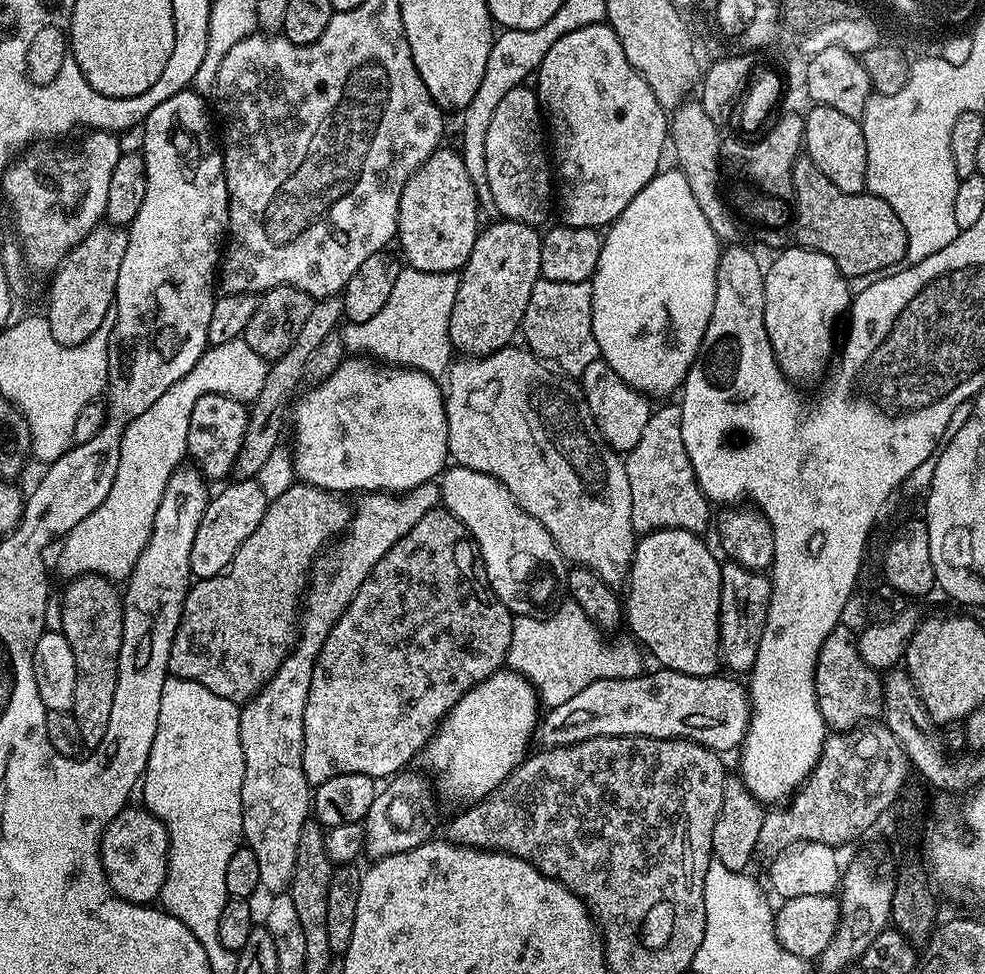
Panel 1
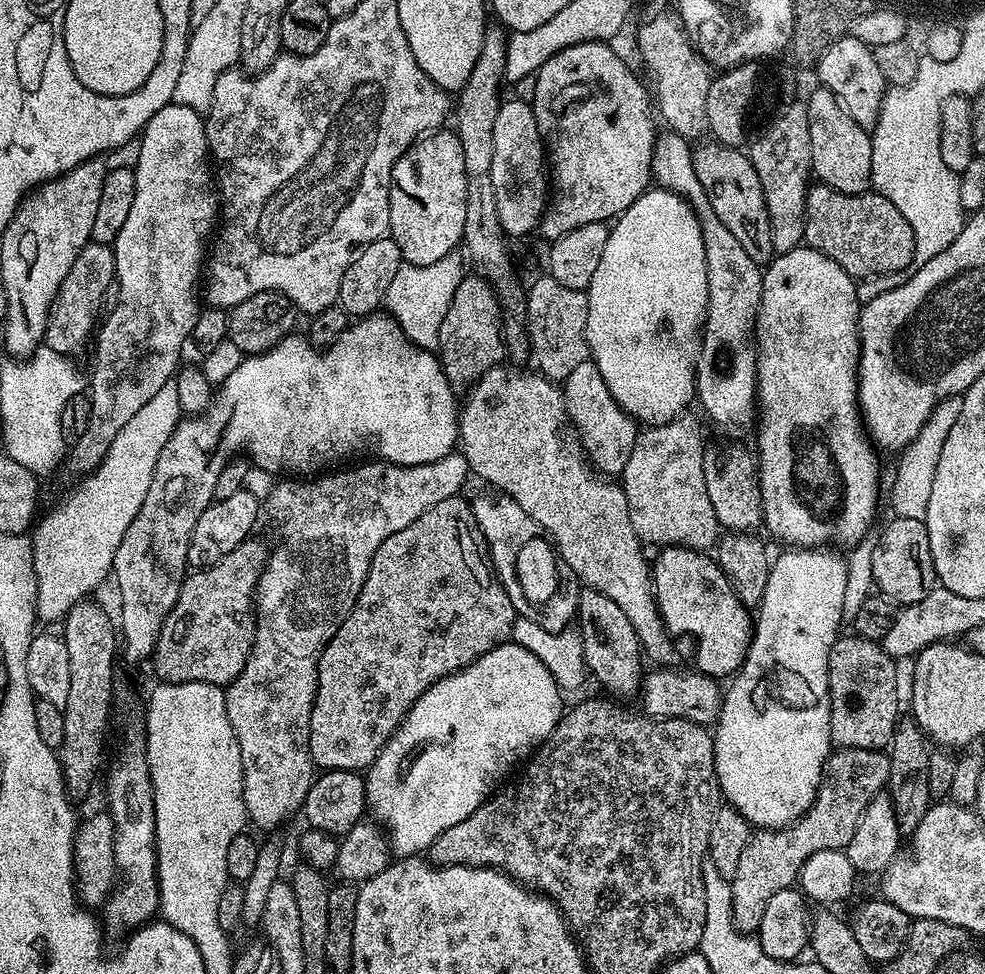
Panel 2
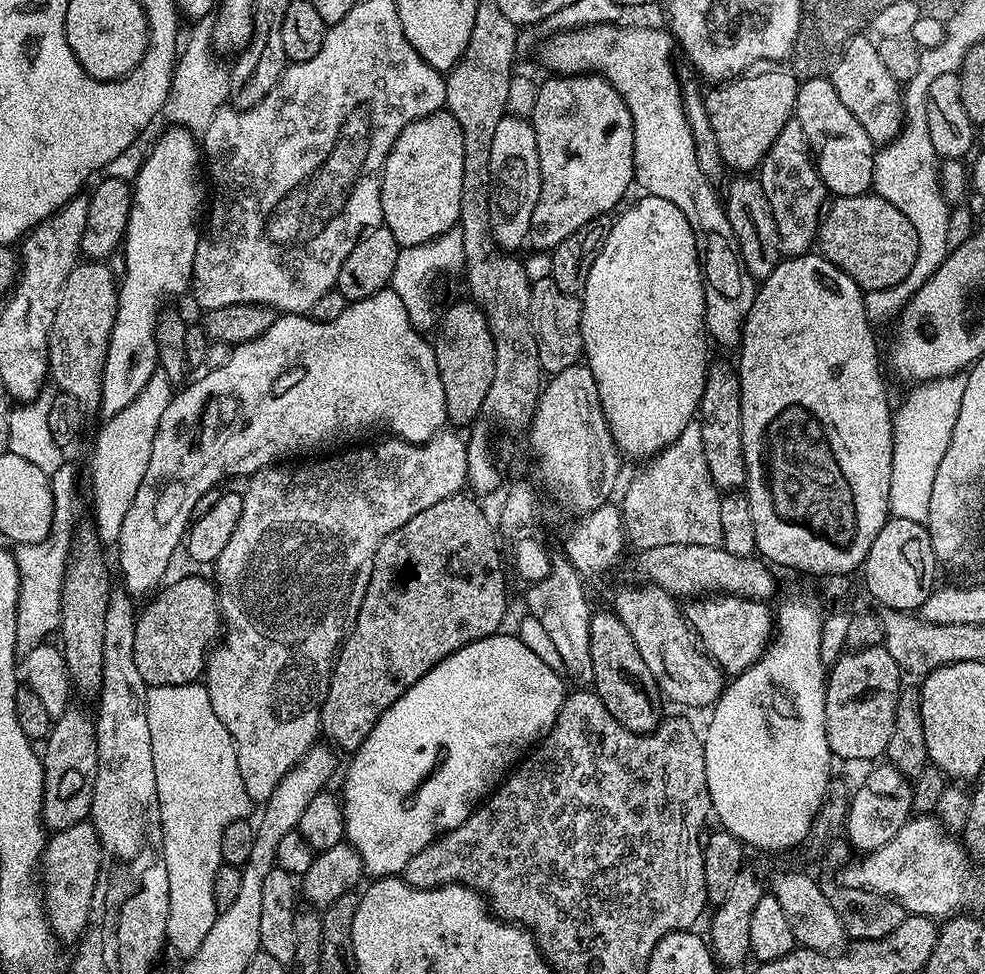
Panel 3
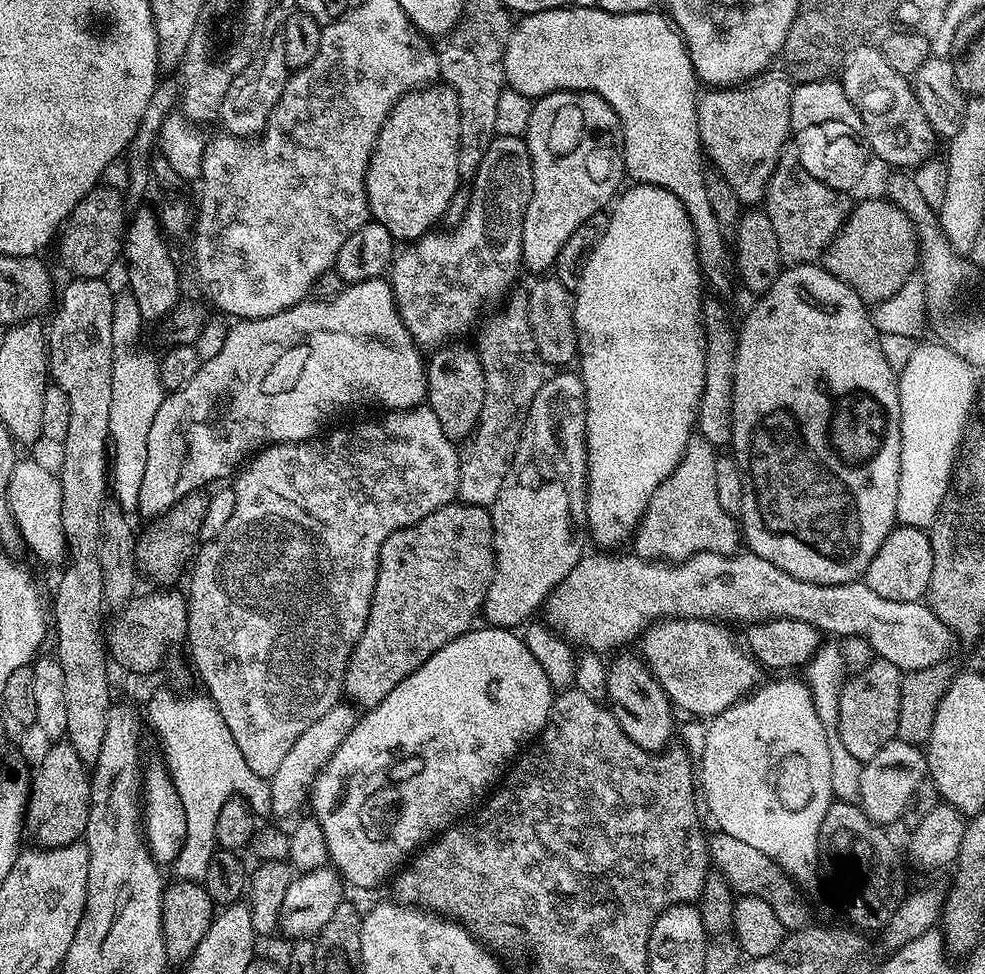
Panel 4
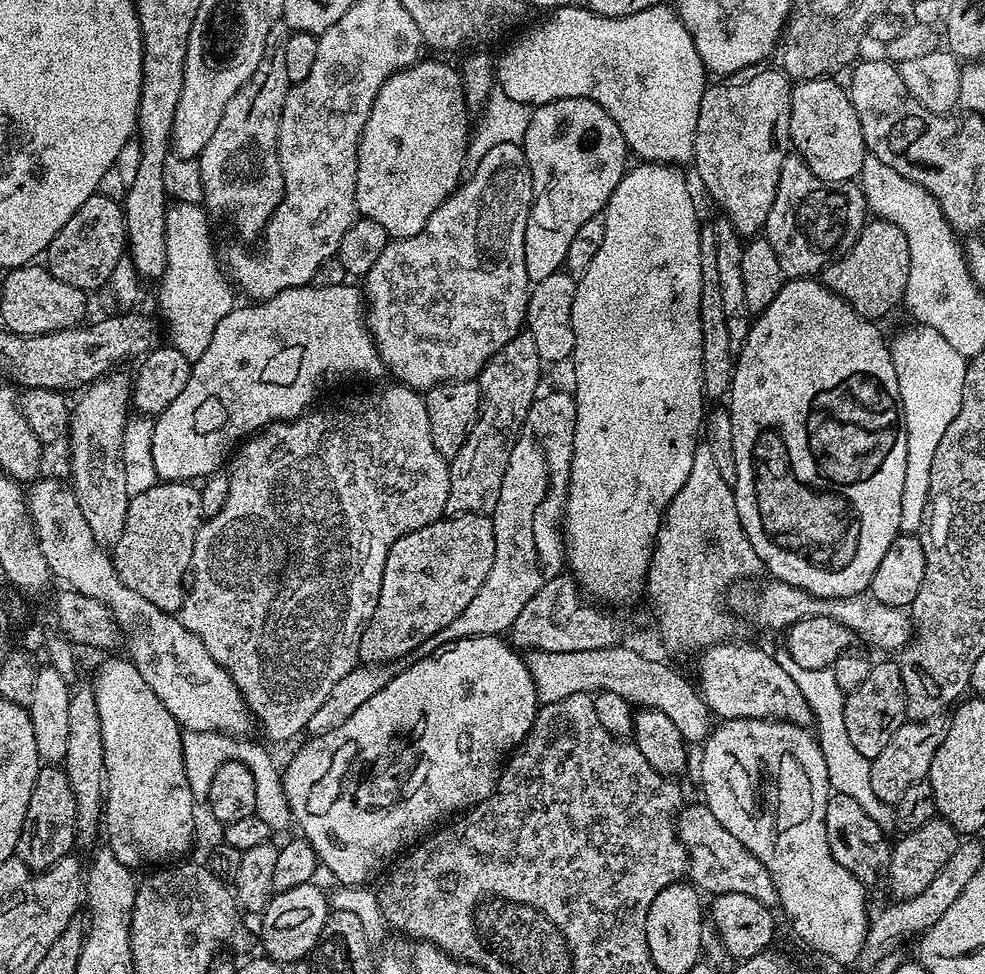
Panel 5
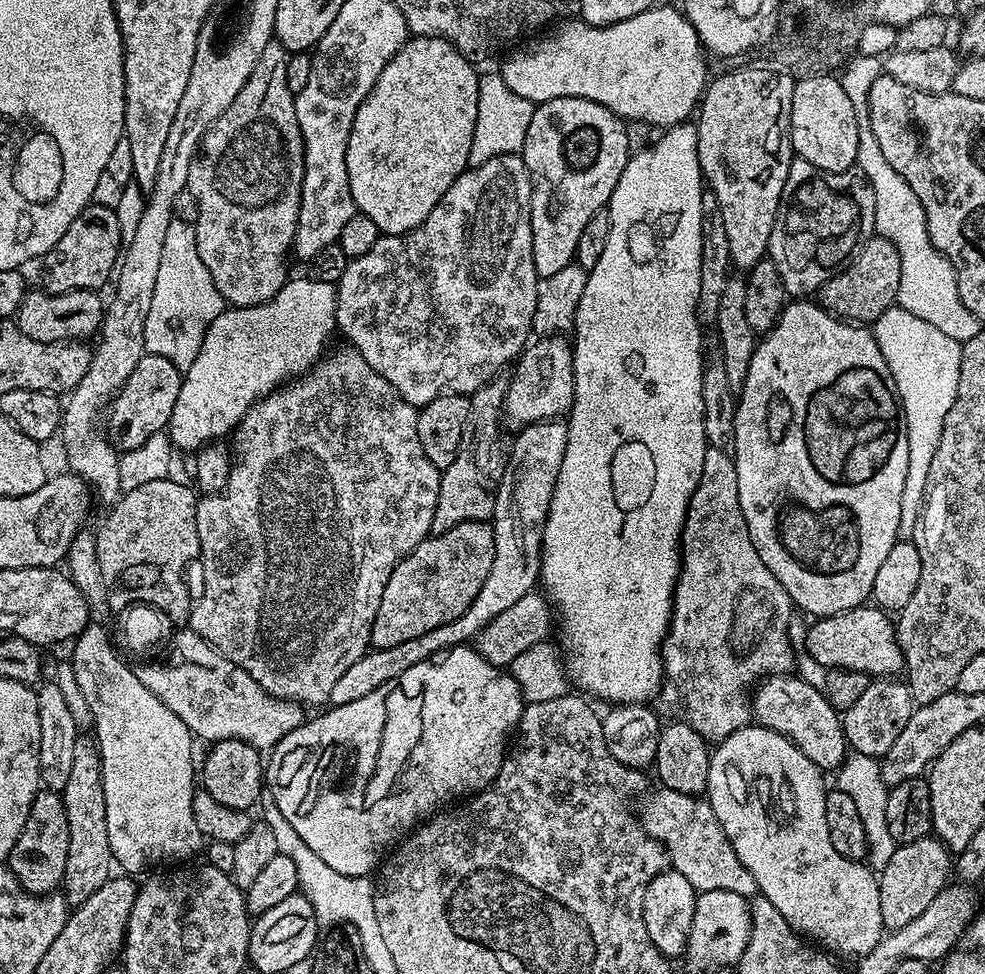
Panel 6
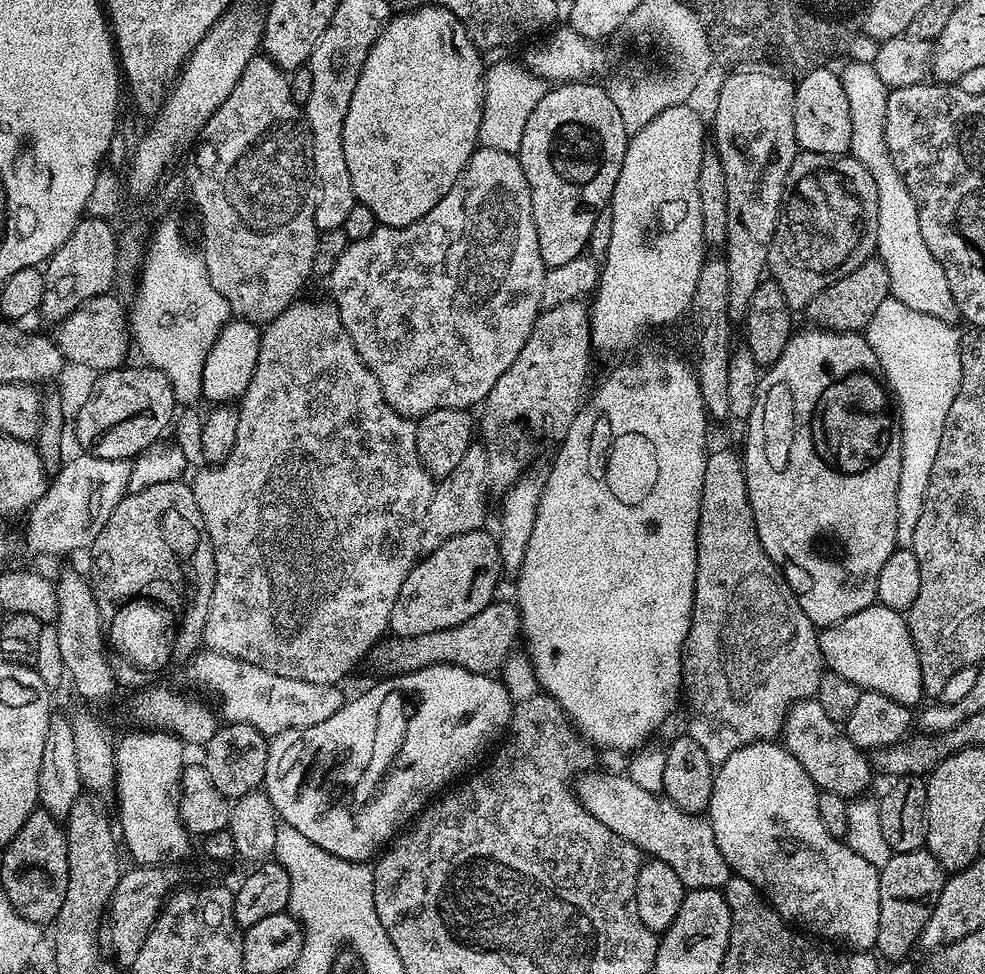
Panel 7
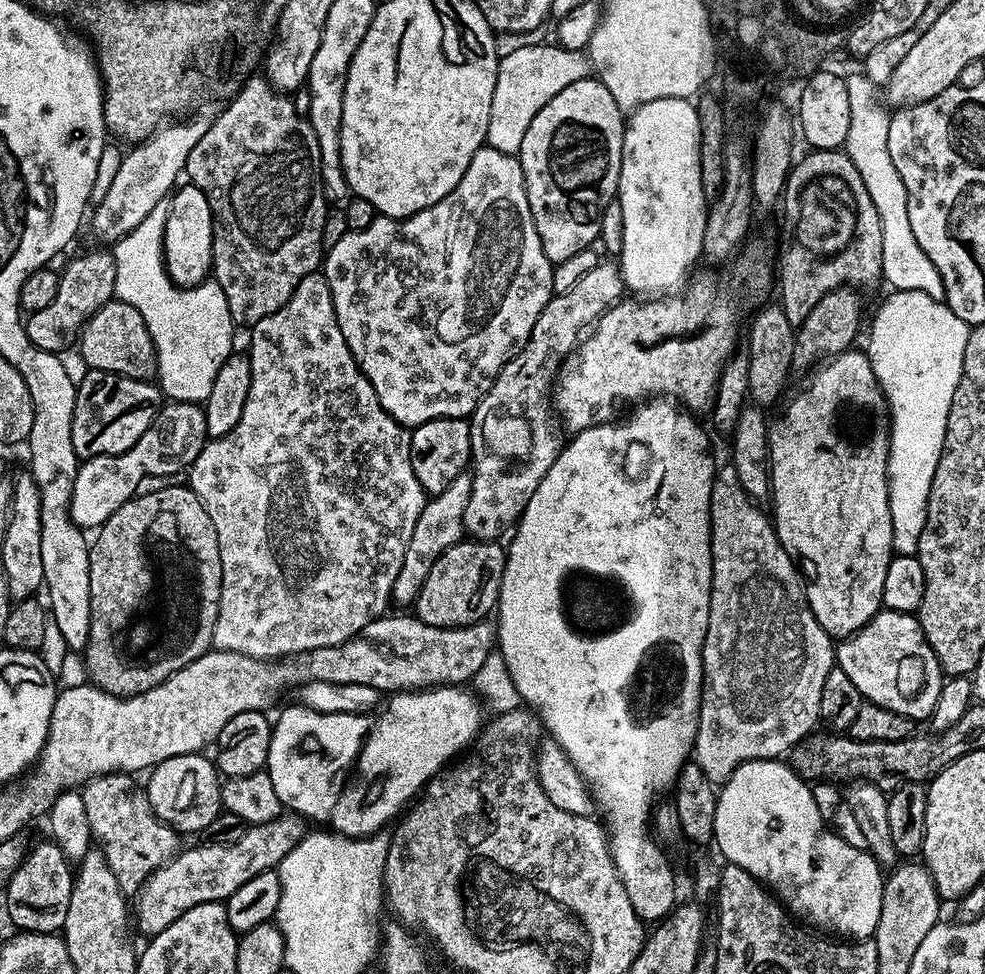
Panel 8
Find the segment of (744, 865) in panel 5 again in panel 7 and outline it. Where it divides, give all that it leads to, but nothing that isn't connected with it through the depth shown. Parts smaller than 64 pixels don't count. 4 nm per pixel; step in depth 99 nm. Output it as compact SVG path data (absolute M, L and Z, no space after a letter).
M585 771L574 782L576 799L602 826L610 826L614 834L626 838L634 847L640 849L645 857L661 860L678 874L685 889L718 888L727 884L730 869L718 842L714 830L703 815L683 812L667 798L644 790L632 782L627 774L615 776L614 773Z

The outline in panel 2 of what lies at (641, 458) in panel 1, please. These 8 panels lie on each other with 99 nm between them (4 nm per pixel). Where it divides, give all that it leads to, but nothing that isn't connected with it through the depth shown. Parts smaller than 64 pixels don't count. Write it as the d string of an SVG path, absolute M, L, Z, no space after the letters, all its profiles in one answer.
M688 415L675 416L667 424L645 427L637 435L622 473L630 526L634 526L645 545L708 550L722 535L714 508L710 506L710 494L706 494L706 445L695 418Z

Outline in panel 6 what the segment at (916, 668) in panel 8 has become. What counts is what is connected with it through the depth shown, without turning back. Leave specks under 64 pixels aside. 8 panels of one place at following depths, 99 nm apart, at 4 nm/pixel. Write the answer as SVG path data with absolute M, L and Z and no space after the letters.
M861 606L833 616L811 621L805 638L806 655L823 668L845 668L864 672L870 678L892 678L904 672L904 655L896 641L893 617L883 608Z

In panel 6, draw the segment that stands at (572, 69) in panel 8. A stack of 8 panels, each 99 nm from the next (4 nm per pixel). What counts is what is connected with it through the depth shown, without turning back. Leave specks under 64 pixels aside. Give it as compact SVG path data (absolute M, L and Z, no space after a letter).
M499 71L483 73L478 82L478 122L474 122L474 138L470 142L469 165L473 168L490 162L495 156L510 156L523 153L526 130L530 130L532 101L514 94L500 77Z

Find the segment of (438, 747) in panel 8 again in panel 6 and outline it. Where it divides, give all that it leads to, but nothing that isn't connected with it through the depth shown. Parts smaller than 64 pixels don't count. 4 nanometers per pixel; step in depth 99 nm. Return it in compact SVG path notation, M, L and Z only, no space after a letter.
M455 644L453 648L443 648L430 654L430 658L418 662L418 666L410 666L410 670L406 670L406 674L398 674L398 678L378 686L378 690L370 690L370 694L366 694L366 698L354 698L354 702L329 707L324 710L329 710L329 712L324 712L321 716L314 717L313 720L312 717L305 719L302 726L290 730L290 734L286 734L286 738L279 740L275 748L271 749L269 756L272 757L267 757L267 795L272 795L271 803L276 804L278 810L282 810L286 822L290 822L290 826L294 826L294 831L301 836L302 842L306 842L306 846L310 846L310 850L314 850L314 854L318 854L318 858L322 858L322 862L326 862L326 866L338 870L338 874L368 876L377 871L378 865L385 859L389 849L399 844L405 836L423 824L425 820L435 816L441 806L459 801L469 794L483 792L492 785L498 770L504 765L506 745L509 743L514 729L519 725L524 705L524 696L520 692L518 682L514 682L511 671L495 668L490 662L486 662L486 658L481 652L476 651L475 647L468 644Z

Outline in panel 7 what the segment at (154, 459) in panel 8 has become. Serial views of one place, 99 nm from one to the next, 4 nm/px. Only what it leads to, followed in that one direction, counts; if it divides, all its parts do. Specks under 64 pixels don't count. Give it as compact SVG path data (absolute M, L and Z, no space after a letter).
M77 454L69 459L60 473L51 477L46 494L38 498L38 502L27 513L28 525L24 528L24 540L32 552L40 556L64 556L67 552L80 552L91 549L92 544L102 534L102 526L106 526L106 518L114 514L114 506L122 502L122 498L129 494L128 483L132 465L126 460L111 460L98 458L87 454Z

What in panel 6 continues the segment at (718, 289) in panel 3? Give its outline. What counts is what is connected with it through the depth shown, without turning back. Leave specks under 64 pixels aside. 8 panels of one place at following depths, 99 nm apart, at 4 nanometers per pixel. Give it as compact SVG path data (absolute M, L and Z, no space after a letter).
M657 6L642 14L634 14L634 18L626 18L626 22L601 28L590 26L579 18L558 24L516 46L521 48L513 47L513 52L505 58L504 65L499 65L500 77L504 79L506 86L510 86L510 90L514 90L514 94L532 101L533 105L567 96L586 98L590 102L606 106L615 116L625 121L647 126L683 124L697 111L710 73L704 69L705 49L694 26L682 11Z

